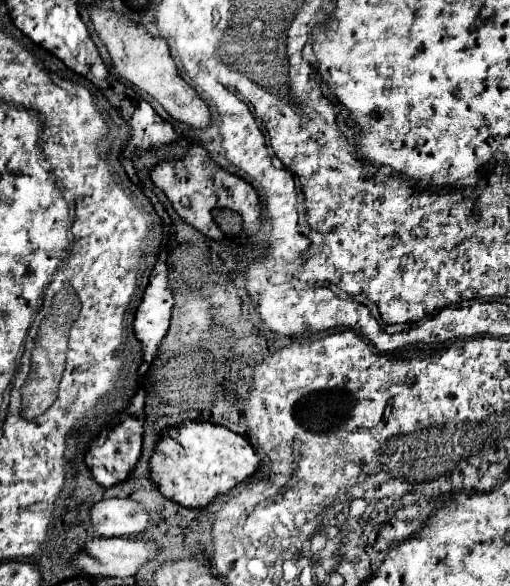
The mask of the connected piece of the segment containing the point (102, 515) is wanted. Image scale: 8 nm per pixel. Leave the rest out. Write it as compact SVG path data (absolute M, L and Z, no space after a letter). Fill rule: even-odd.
M107 498L93 506L91 522L101 536L133 536L147 528L149 512L135 500Z

